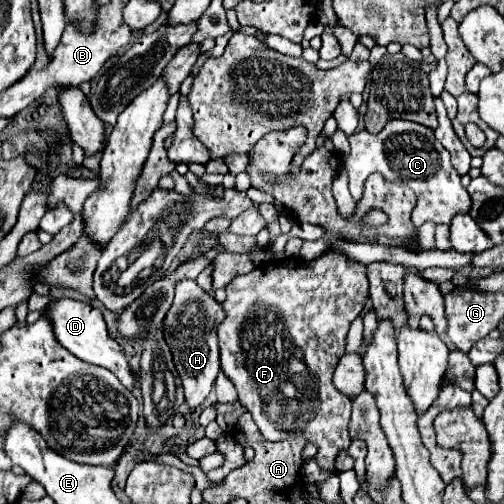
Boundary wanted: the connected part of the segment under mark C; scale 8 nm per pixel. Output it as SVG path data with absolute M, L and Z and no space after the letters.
M394 119L388 121L380 133L358 131L348 137L350 155L344 161L348 171L348 185L354 199L362 197L362 185L368 175L382 173L388 181L400 181L416 193L416 207L412 211L412 223L420 227L424 221L434 221L450 225L456 213L466 213L470 209L470 195L460 183L460 175L450 163L450 153L436 141L434 131L426 125Z

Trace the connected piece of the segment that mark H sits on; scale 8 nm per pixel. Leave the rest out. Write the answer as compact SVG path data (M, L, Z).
M182 281L176 287L174 303L164 319L164 339L176 361L176 371L182 379L186 403L196 409L210 393L216 375L220 373L220 347L218 347L218 325L224 321L226 313L222 305L196 281Z

